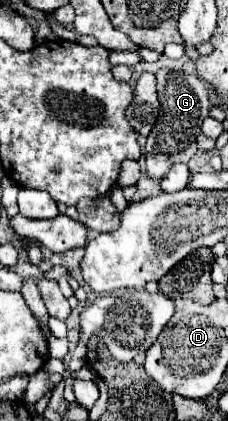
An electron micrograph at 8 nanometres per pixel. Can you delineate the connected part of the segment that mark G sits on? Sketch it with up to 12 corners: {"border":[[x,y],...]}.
{"border":[[160,69],[160,113],[144,147],[160,181],[188,163],[212,107],[196,75]]}

